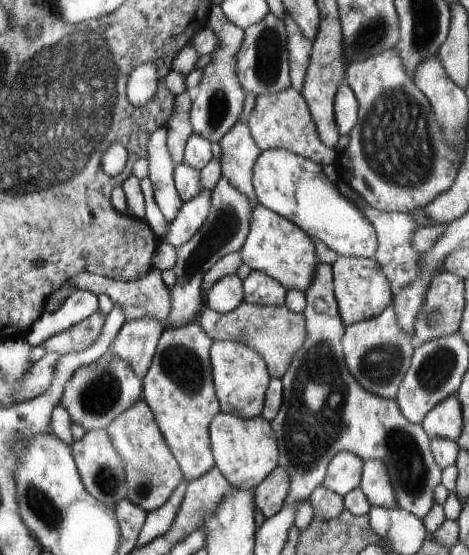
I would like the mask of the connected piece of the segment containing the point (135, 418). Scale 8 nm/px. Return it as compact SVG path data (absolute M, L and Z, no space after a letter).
M140 398L104 430L111 438L125 466L126 499L137 504L147 513L166 504L174 490L185 482L185 476L159 429L152 409Z

